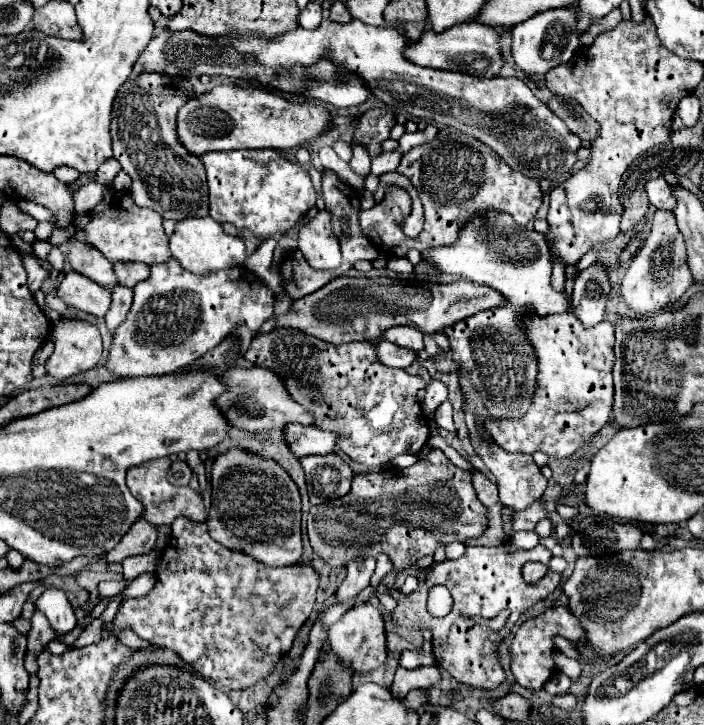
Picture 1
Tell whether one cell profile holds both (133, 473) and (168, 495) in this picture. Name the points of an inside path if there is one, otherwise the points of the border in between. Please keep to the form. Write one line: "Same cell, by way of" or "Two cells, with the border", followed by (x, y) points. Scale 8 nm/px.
Same cell, by way of (135, 473), (141, 481), (160, 486)

